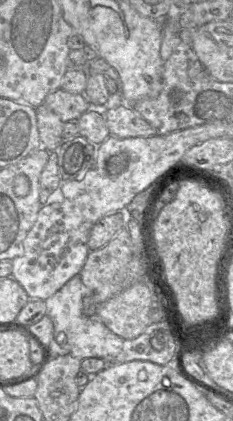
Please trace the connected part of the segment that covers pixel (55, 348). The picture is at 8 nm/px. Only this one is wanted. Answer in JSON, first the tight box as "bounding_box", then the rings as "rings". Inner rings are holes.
{"bounding_box":[45,274,124,361],"rings":[[[78,274],[45,300],[46,314],[51,318],[54,326],[53,338],[50,344],[48,344],[51,359],[66,354],[70,354],[81,361],[89,357],[110,359],[120,353],[124,339],[108,329],[97,317],[87,317],[83,314],[82,299],[84,294],[85,287]],[[60,332],[66,335],[66,342],[64,344],[57,342],[57,336]]]}

